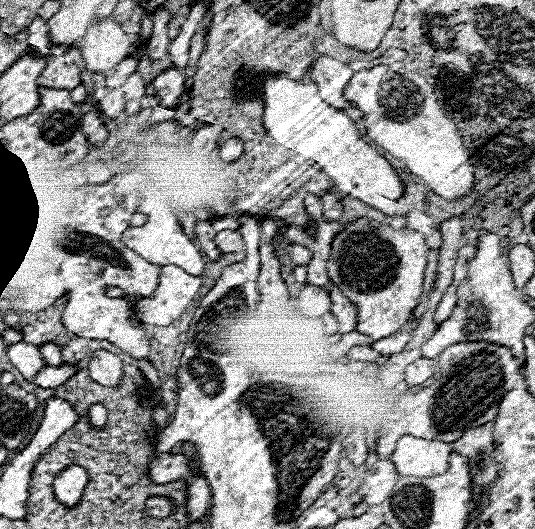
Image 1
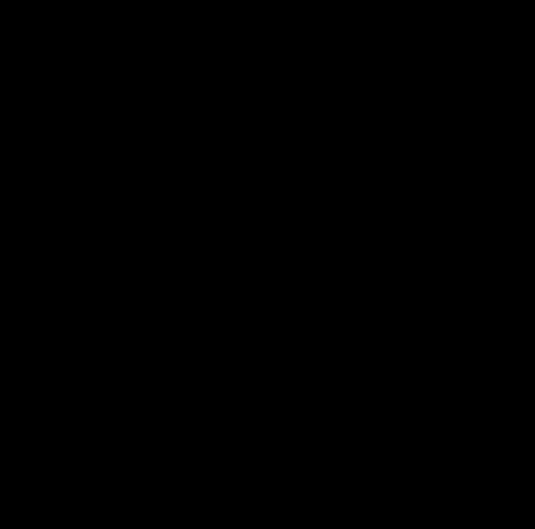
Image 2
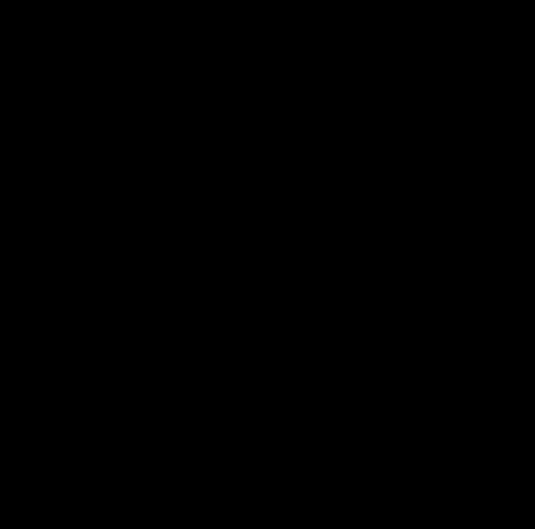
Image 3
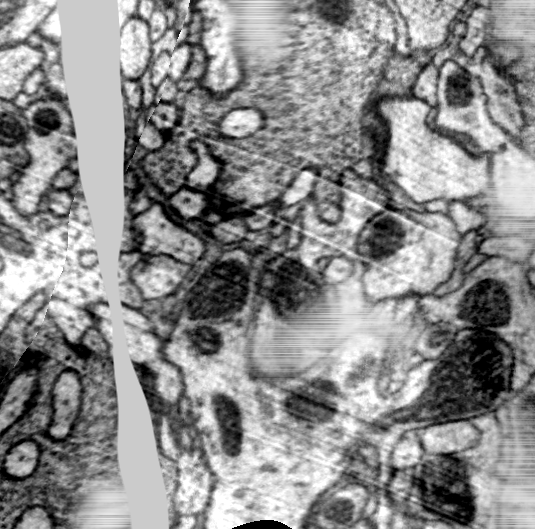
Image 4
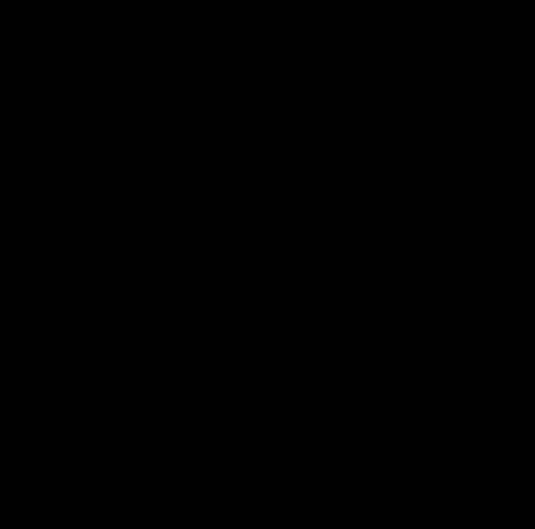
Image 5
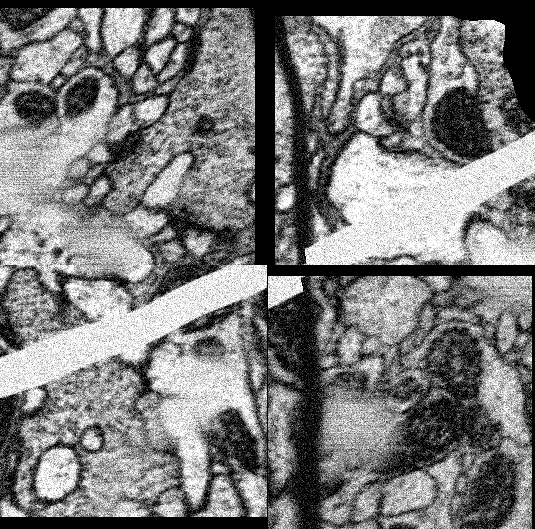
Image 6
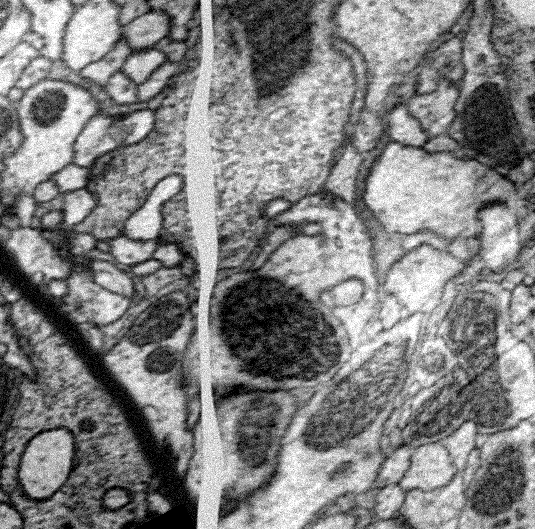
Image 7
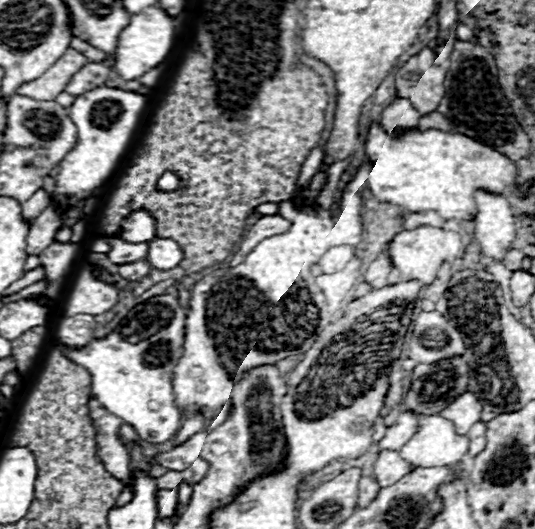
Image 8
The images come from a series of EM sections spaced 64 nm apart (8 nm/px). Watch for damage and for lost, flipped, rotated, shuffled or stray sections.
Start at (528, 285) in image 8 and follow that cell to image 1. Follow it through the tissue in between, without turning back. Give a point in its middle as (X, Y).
(522, 258)

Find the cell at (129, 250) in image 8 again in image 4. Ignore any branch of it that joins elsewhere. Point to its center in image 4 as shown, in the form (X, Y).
(188, 203)

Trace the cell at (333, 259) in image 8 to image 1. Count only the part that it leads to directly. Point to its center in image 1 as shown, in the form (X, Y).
(314, 302)

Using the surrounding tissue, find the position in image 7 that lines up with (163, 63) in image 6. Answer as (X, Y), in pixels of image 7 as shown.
(143, 83)

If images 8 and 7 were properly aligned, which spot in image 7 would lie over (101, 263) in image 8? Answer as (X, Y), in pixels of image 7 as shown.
(109, 270)

